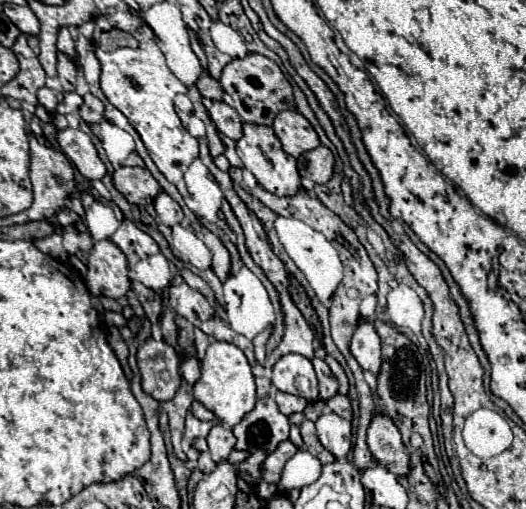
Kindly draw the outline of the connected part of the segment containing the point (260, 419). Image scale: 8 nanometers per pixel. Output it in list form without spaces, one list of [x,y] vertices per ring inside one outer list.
[[[266,396],[266,398],[262,398],[262,400],[256,402],[256,408],[254,408],[252,412],[248,412],[248,414],[244,416],[244,420],[232,428],[232,432],[234,432],[234,436],[236,436],[236,450],[242,450],[242,452],[248,454],[248,456],[238,464],[238,476],[240,476],[242,480],[246,480],[248,484],[254,484],[254,486],[256,486],[256,484],[262,482],[262,470],[260,470],[260,468],[262,468],[266,456],[268,456],[270,452],[274,452],[280,442],[288,440],[288,434],[290,434],[288,416],[284,416],[284,414],[278,410],[276,402],[274,402],[270,396]]]

